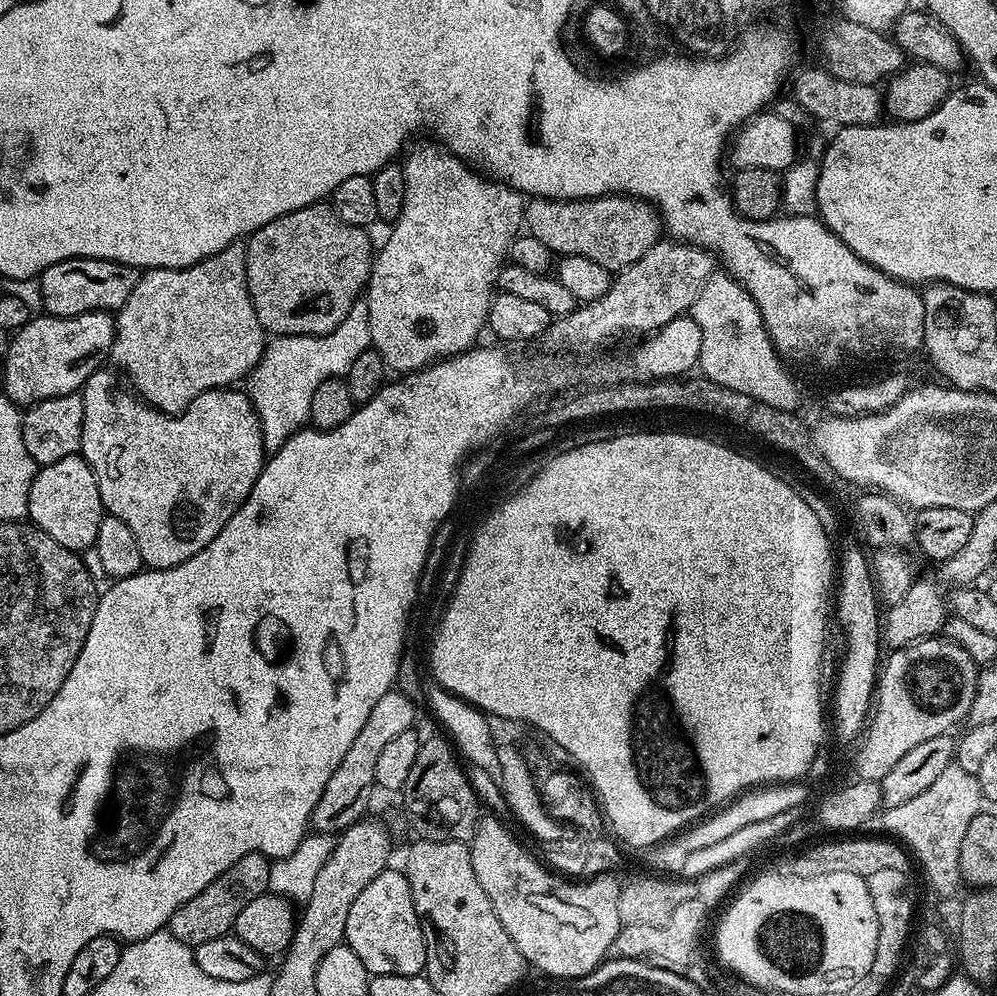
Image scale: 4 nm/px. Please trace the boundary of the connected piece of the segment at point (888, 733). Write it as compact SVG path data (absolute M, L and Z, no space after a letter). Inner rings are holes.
M939 635L929 636L927 640L919 640L913 644L907 644L904 648L897 648L887 653L888 661L883 661L878 672L878 683L875 686L874 711L866 724L866 731L859 741L860 753L856 756L854 767L861 774L862 780L875 780L880 782L886 778L894 766L918 742L930 742L930 738L951 733L952 727L959 720L967 717L972 699L976 693L976 683L980 680L978 665L970 654L962 646L958 646L952 640L941 638Z

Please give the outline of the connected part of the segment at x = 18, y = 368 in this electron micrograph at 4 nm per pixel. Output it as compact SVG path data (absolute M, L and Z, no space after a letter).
M87 312L77 316L40 314L16 329L8 353L3 356L3 395L18 406L31 406L46 398L80 392L112 355L116 321L111 312Z

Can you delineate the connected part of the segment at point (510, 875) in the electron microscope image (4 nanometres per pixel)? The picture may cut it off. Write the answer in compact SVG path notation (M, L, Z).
M485 815L477 823L476 835L470 841L474 874L486 890L486 898L498 914L498 922L507 924L507 931L515 937L518 950L524 955L529 965L536 967L537 973L554 977L581 977L594 971L612 952L614 938L620 933L621 923L618 914L618 898L621 881L616 881L612 874L595 875L583 882L571 879L559 880L551 876L494 817Z

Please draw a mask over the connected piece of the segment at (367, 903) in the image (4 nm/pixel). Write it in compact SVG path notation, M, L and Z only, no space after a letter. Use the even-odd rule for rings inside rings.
M385 868L358 898L354 898L354 906L350 906L350 915L346 917L344 938L372 976L418 976L426 968L424 935L414 910L410 882L403 871L396 869L395 872L394 868Z

